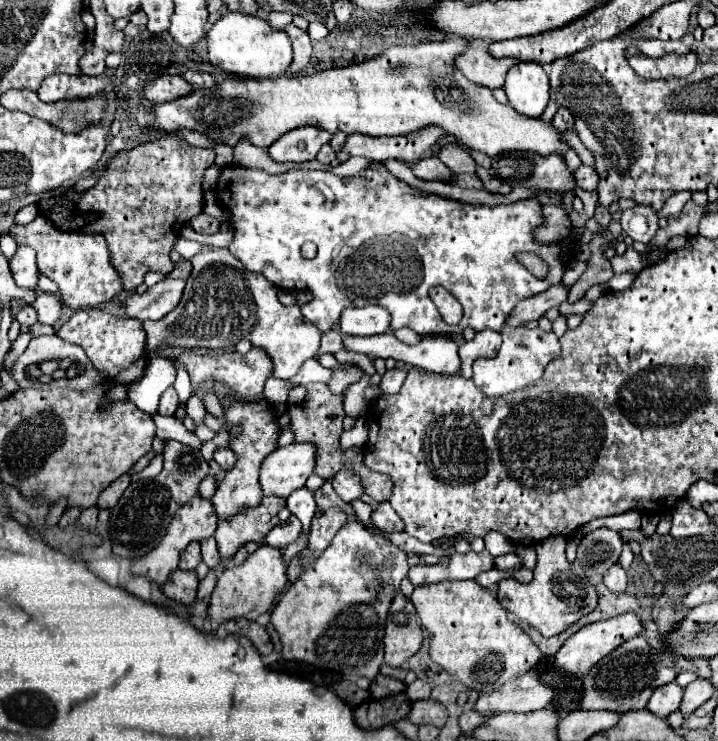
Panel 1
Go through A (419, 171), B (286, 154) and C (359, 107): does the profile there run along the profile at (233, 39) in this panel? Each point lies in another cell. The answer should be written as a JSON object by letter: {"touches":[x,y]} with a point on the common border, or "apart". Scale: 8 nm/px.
{"A":"apart","B":"apart","C":{"touches":[258,78]}}

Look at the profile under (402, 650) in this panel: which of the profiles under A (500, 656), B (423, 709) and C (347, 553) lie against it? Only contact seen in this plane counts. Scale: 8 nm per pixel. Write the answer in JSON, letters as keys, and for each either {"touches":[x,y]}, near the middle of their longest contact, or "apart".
{"A":{"touches":[413,604]},"B":"apart","C":{"touches":[385,624]}}

